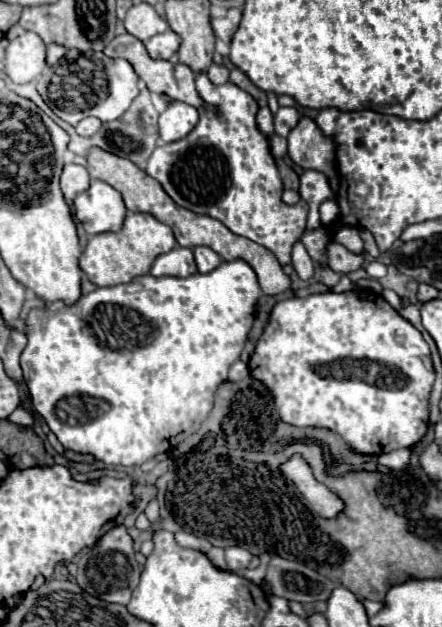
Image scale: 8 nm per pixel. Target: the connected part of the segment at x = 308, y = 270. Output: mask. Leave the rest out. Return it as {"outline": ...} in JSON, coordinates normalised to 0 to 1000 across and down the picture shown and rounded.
{"outline":[[[667,388],[663,394],[663,426],[672,432],[672,439],[695,448],[704,439],[708,439],[708,429],[713,429],[713,419],[708,413],[699,410],[695,397],[681,391],[681,388]]]}

